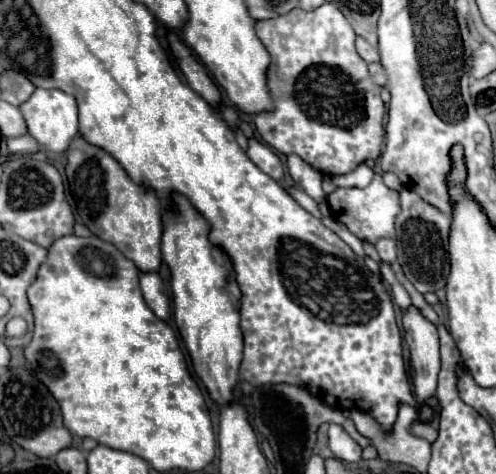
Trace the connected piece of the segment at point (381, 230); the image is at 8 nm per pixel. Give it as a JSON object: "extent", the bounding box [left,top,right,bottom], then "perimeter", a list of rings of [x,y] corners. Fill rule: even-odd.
{"extent":[327,175,401,245],"perimeter":[[[375,175],[371,185],[367,185],[365,189],[343,189],[343,187],[335,189],[327,197],[327,203],[329,203],[333,219],[343,223],[361,241],[375,245],[383,237],[395,237],[395,217],[401,209],[399,193],[385,187],[381,175]]]}

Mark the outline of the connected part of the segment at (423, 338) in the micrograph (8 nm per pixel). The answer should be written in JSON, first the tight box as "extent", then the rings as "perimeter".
{"extent":[403,307,441,401],"perimeter":[[[409,307],[403,313],[403,329],[411,363],[415,367],[415,395],[419,401],[431,399],[437,391],[437,375],[441,371],[437,329],[415,307]]]}

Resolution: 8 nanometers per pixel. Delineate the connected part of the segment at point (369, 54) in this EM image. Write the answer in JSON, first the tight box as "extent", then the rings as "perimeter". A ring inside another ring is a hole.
{"extent":[357,37,379,63],"perimeter":[[[361,37],[357,39],[357,53],[367,61],[367,63],[377,63],[379,61],[379,53],[375,47],[371,47],[367,41],[363,41]]]}

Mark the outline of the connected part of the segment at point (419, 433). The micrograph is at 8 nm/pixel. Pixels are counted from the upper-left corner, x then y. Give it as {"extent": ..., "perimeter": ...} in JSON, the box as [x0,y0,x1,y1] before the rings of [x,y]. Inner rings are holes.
{"extent":[411,419,437,443],"perimeter":[[[415,419],[415,423],[411,425],[411,433],[413,433],[415,437],[427,439],[429,443],[433,443],[435,437],[437,437],[437,429],[431,427],[427,421],[421,421],[421,419]]]}

